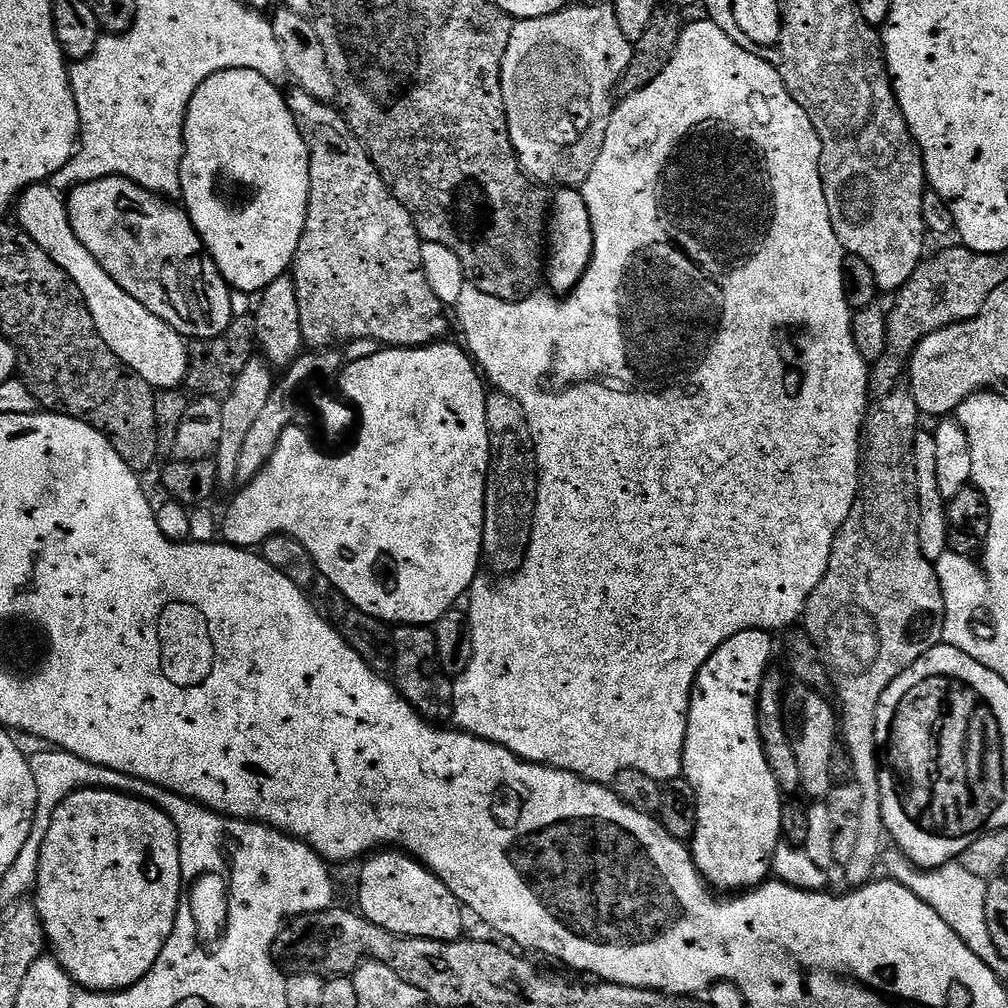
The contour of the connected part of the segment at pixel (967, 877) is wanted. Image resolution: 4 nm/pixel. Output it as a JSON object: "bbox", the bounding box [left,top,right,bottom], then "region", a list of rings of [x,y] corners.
{"bbox":[910,862,992,957],"region":[[[949,862],[940,868],[916,870],[913,873],[910,887],[916,893],[916,897],[929,904],[938,914],[938,918],[966,947],[974,950],[977,956],[987,957],[992,948],[992,939],[986,930],[986,910],[984,909],[988,889],[986,881],[974,874],[969,874],[967,870],[962,870],[959,862]]]}

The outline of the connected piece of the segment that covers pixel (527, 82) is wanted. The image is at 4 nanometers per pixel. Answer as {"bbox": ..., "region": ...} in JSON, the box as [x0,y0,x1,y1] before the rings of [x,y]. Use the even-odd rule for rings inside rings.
{"bbox":[498,6,630,186],"region":[[[567,6],[548,16],[515,21],[509,27],[500,57],[498,77],[502,124],[506,129],[507,143],[524,175],[537,185],[576,186],[587,176],[590,167],[588,131],[592,128],[592,107],[602,103],[604,96],[613,95],[627,66],[630,52],[626,44],[624,48],[623,39],[625,37],[613,27],[609,17],[608,20],[604,17],[600,8]],[[576,48],[600,48],[600,64],[576,64]]]}

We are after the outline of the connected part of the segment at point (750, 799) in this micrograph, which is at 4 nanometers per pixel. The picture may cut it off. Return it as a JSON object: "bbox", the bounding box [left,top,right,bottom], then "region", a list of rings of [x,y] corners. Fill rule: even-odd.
{"bbox":[682,628,782,894],"region":[[[751,628],[722,642],[722,646],[713,650],[697,669],[686,707],[682,776],[688,779],[692,796],[696,799],[696,812],[694,808],[694,819],[690,824],[690,859],[700,871],[700,878],[705,885],[724,894],[746,890],[763,881],[769,875],[772,854],[782,836],[781,813],[772,812],[774,780],[767,771],[760,772],[759,766],[744,753],[761,751],[759,730],[756,728],[757,696],[765,673],[770,668],[768,659],[772,656],[771,636],[763,628]]]}

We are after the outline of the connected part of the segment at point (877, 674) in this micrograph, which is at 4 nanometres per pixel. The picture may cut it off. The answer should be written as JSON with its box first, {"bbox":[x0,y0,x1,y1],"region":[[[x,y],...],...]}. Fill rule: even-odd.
{"bbox":[802,388,942,809],"region":[[[896,388],[889,391],[888,396],[882,397],[865,411],[865,421],[862,425],[860,434],[860,486],[856,489],[856,500],[848,510],[848,517],[840,525],[840,529],[836,531],[836,535],[832,537],[832,548],[828,551],[828,568],[825,569],[824,575],[812,592],[808,594],[808,599],[804,601],[802,607],[802,624],[806,634],[813,646],[811,646],[821,663],[825,665],[829,675],[836,678],[840,676],[844,678],[844,685],[840,688],[840,700],[844,703],[844,724],[842,720],[842,740],[848,743],[848,756],[852,759],[852,772],[856,775],[854,780],[855,787],[859,788],[863,798],[863,807],[865,809],[875,809],[880,802],[880,761],[876,751],[876,701],[879,700],[881,693],[884,692],[886,686],[895,678],[899,672],[906,670],[909,666],[919,658],[924,651],[929,647],[928,635],[932,632],[932,615],[936,612],[936,603],[939,605],[942,600],[942,595],[939,592],[939,583],[936,581],[936,575],[932,570],[921,570],[911,564],[908,560],[908,555],[904,547],[908,541],[908,532],[910,523],[908,523],[908,512],[910,510],[910,502],[908,500],[908,492],[910,496],[910,488],[906,486],[906,472],[904,470],[904,452],[906,456],[906,441],[907,434],[911,435],[916,429],[916,419],[918,413],[916,403],[914,402],[911,393]]]}

